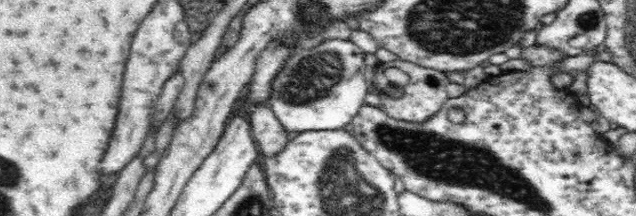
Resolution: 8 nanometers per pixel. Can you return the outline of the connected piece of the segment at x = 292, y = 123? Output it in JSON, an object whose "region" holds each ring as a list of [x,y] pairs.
{"region":[[[327,39],[313,48],[298,48],[285,63],[281,74],[273,82],[270,95],[270,108],[286,131],[322,131],[342,129],[365,105],[364,97],[371,85],[364,62],[365,51],[354,44],[353,40]]]}

